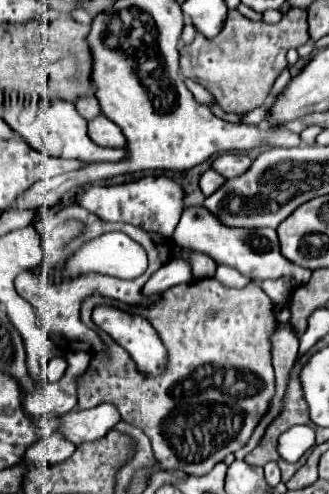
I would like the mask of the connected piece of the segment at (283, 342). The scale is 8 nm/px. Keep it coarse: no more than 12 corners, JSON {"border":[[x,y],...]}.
{"border":[[276,322],[270,334],[276,396],[286,396],[298,340],[288,324]]}

